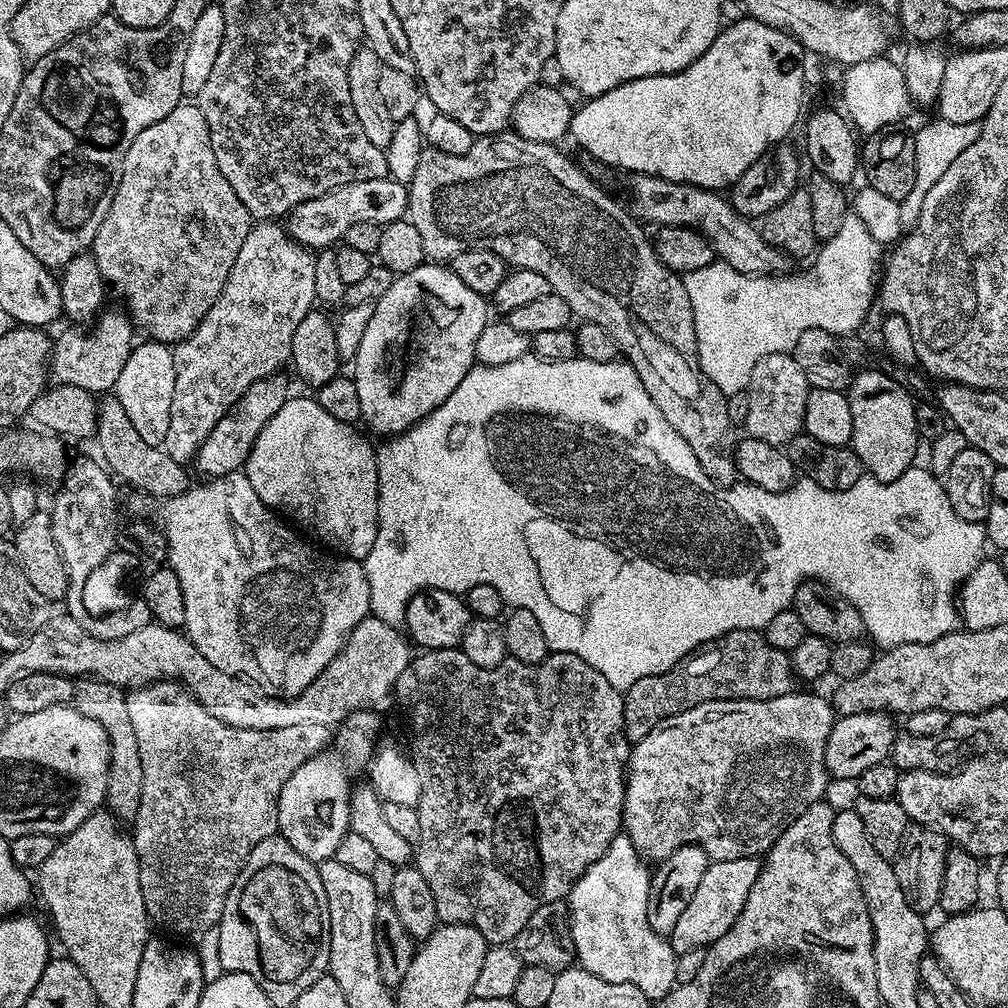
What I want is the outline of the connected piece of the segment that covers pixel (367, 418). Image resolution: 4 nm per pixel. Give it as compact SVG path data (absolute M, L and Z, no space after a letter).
M425 262L414 270L399 273L393 279L390 290L386 290L386 294L382 294L382 298L376 301L374 318L370 318L370 326L366 326L366 334L362 338L362 343L358 345L358 354L354 361L354 367L356 367L354 379L358 386L358 403L362 405L363 423L368 423L374 431L381 432L381 437L387 438L405 432L407 428L413 428L419 420L426 418L438 406L442 406L442 402L446 402L446 398L450 398L450 394L458 390L458 382L462 382L462 378L466 378L468 371L476 364L478 334L482 334L484 325L490 320L488 304L489 301L485 297L470 290L470 286L466 286L466 282L462 282L462 278L458 278L458 274L454 274L451 267L443 263Z

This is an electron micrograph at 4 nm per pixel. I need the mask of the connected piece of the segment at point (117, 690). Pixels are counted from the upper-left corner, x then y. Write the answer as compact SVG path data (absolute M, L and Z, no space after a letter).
M80 678L75 681L76 689L72 695L72 704L86 718L94 718L106 730L110 746L110 762L106 778L107 811L120 822L131 822L136 819L138 802L142 798L142 757L138 754L138 738L134 726L130 723L130 710L126 710L128 701L125 689L117 684L107 684L102 680Z

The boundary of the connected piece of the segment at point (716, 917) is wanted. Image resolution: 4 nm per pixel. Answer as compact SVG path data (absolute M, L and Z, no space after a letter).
M747 856L746 858L730 858L729 860L713 860L708 865L706 874L702 874L702 883L694 898L690 898L686 910L679 916L678 922L670 937L670 943L676 953L686 950L707 950L742 914L742 906L746 906L746 897L750 894L751 887L758 880L760 873L761 857Z

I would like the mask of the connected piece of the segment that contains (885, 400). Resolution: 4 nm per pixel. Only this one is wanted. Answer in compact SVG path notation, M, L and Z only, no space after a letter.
M857 371L852 377L852 387L846 392L854 418L850 446L864 463L865 473L883 482L906 474L906 470L913 467L916 447L922 444L916 428L917 401L912 400L911 394L894 377L868 371Z

